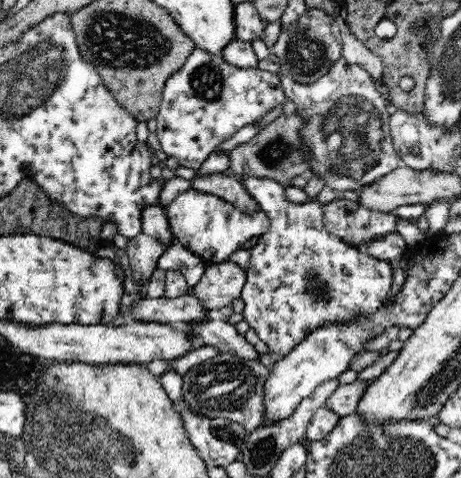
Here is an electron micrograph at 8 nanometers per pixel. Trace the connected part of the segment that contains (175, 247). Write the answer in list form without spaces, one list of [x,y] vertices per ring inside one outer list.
[[[172,239],[169,247],[165,249],[163,257],[160,257],[158,267],[160,269],[174,269],[182,272],[188,286],[195,286],[208,266],[200,257],[186,250],[176,239]]]

